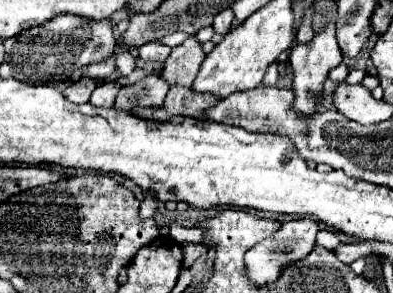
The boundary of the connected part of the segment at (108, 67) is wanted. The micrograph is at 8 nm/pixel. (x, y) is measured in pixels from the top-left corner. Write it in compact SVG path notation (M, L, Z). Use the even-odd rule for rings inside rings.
M115 55L103 63L97 65L89 65L85 71L85 77L95 77L95 79L105 79L115 71Z

